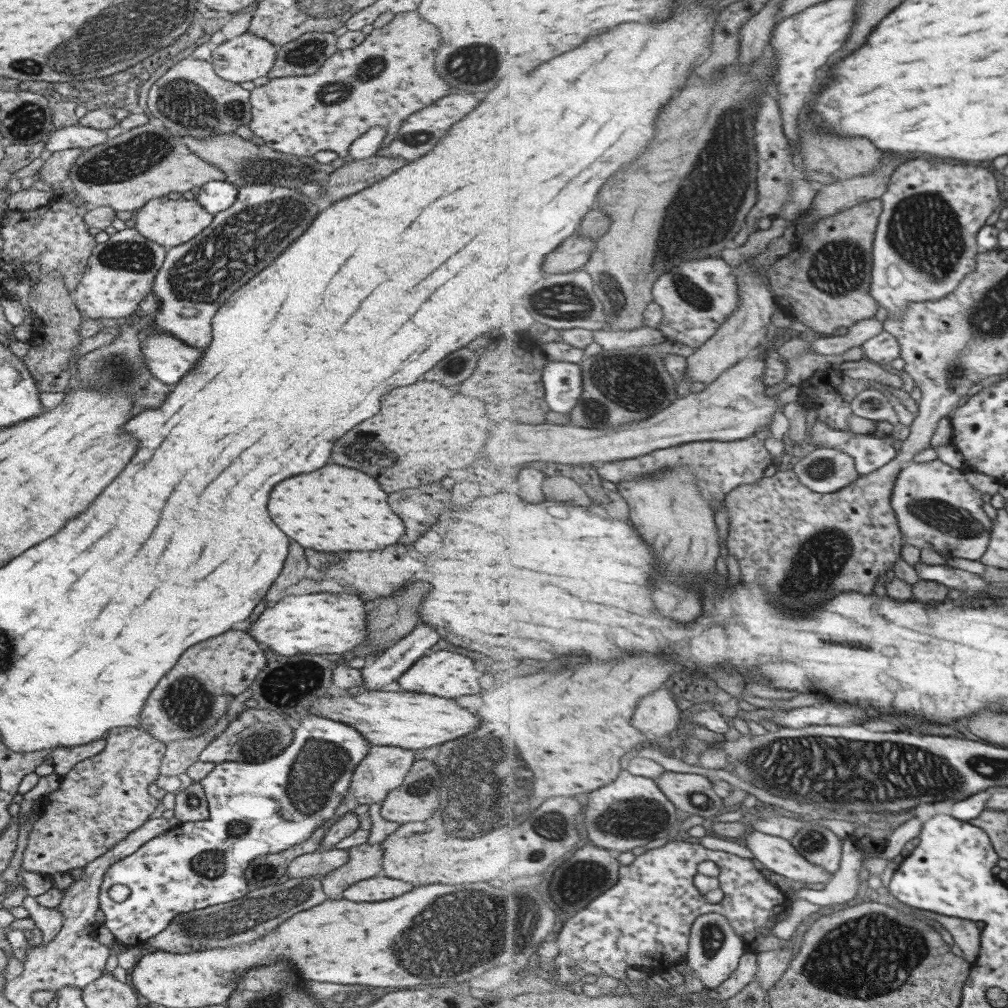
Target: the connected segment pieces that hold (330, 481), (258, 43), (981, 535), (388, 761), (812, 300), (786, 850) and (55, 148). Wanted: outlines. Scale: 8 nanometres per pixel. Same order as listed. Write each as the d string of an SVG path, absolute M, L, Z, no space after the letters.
M324 466L310 474L298 474L274 486L268 512L274 524L304 548L320 552L382 550L396 544L404 534L404 524L386 502L388 494L364 472L344 466Z
M246 30L212 47L211 64L218 77L240 84L266 77L274 68L278 47Z
M938 458L926 463L911 462L902 470L893 496L906 544L934 549L943 556L980 560L992 543L995 520L986 514L986 493L970 484L960 470Z
M374 746L369 748L369 753L358 763L351 776L351 783L348 792L342 797L339 810L335 812L336 816L350 813L360 806L360 804L372 804L380 802L385 804L391 799L390 792L398 788L410 770L414 761L420 758L417 751L406 750L400 746Z
M876 198L854 206L842 213L826 217L818 226L802 236L802 243L808 246L799 258L785 255L771 265L768 272L772 290L794 309L794 316L825 336L836 335L838 328L852 328L861 320L868 320L878 314L880 304L872 292L872 272L874 272L874 252L881 216L886 210L882 198Z
M754 831L747 846L766 867L788 878L818 884L828 883L834 877L834 873L801 855L795 844L782 836Z
M80 124L61 127L51 133L51 138L45 143L44 155L68 150L70 148L89 149L107 141L107 132L94 127Z

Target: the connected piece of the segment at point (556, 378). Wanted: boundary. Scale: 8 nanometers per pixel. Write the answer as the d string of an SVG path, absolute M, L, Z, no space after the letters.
M551 361L544 371L544 380L550 409L570 416L585 393L583 365Z

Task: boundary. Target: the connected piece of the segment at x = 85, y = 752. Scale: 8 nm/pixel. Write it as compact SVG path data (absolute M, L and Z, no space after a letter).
M103 736L100 740L89 742L82 746L58 746L51 753L50 763L54 767L54 774L63 777L70 772L78 762L82 762L87 758L96 756L105 747L107 736Z

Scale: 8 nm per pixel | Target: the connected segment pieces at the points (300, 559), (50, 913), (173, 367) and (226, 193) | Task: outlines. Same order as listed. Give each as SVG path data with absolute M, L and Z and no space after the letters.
M290 542L290 552L286 556L284 568L264 596L268 606L280 602L286 596L284 594L286 590L293 591L296 584L305 578L306 568L308 568L308 564L306 564L306 558L304 558L304 550L296 542Z
M26 896L22 902L22 908L28 910L30 918L38 929L42 931L42 944L52 942L52 939L58 935L62 924L64 924L64 917L58 908L44 908L36 902L36 898Z
M150 326L140 330L137 338L141 342L141 355L145 359L146 367L160 382L168 385L175 385L181 381L182 376L197 365L203 350L194 348L182 342L179 338L173 337L164 331L151 329Z
M213 180L200 187L196 199L208 213L215 215L230 209L238 190L239 188L225 180Z

